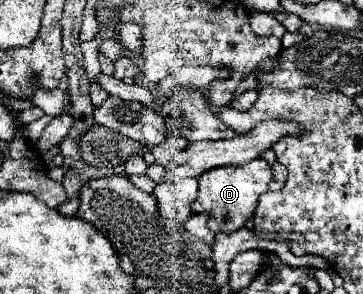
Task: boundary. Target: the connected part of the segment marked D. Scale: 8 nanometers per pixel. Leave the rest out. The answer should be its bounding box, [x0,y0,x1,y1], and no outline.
[192,158,274,234]

